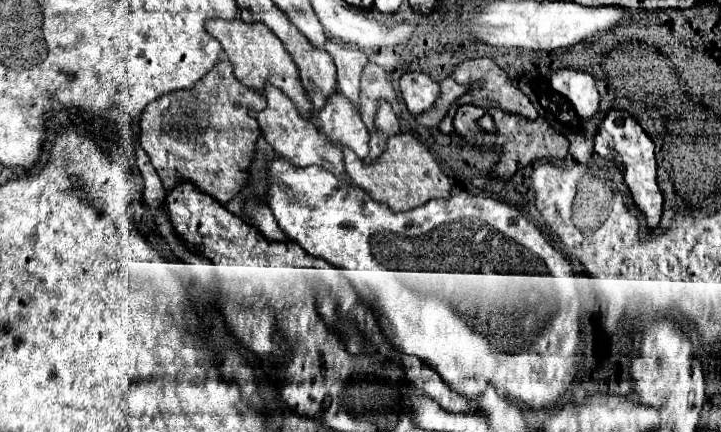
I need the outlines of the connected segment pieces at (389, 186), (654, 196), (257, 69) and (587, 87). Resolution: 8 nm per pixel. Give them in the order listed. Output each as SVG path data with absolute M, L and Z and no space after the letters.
M397 133L389 137L385 151L369 165L365 165L363 159L359 159L349 147L341 147L341 149L345 155L343 157L345 171L349 173L351 181L357 187L365 189L375 201L387 203L389 209L393 211L409 211L431 199L439 199L439 197L447 199L451 195L449 179L443 175L435 157L419 139L415 139L409 133Z
M611 109L597 125L595 151L601 157L613 159L613 161L617 161L617 165L621 165L621 169L625 173L625 183L631 189L631 195L633 195L637 207L645 213L651 229L655 229L659 225L661 209L663 209L663 195L657 185L657 163L655 163L653 149L655 149L653 141L647 137L647 133L641 129L641 125L625 111Z
M213 19L207 23L207 31L221 43L227 59L233 63L235 77L253 91L263 91L265 83L279 87L299 109L299 113L311 121L311 113L315 113L311 99L307 97L303 83L299 79L299 69L293 63L291 55L285 51L283 43L261 23L243 23L241 19L233 23L225 23L223 19Z
M555 69L551 73L551 87L569 99L581 119L591 119L599 111L599 93L595 79L589 73L575 69Z

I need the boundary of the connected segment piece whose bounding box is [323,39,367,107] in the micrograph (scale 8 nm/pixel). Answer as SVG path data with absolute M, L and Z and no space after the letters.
M335 41L325 43L323 47L331 57L333 63L337 67L337 87L339 91L355 103L357 107L357 95L359 95L359 79L361 79L361 71L367 63L367 55L359 49L349 49L349 47L341 47Z

